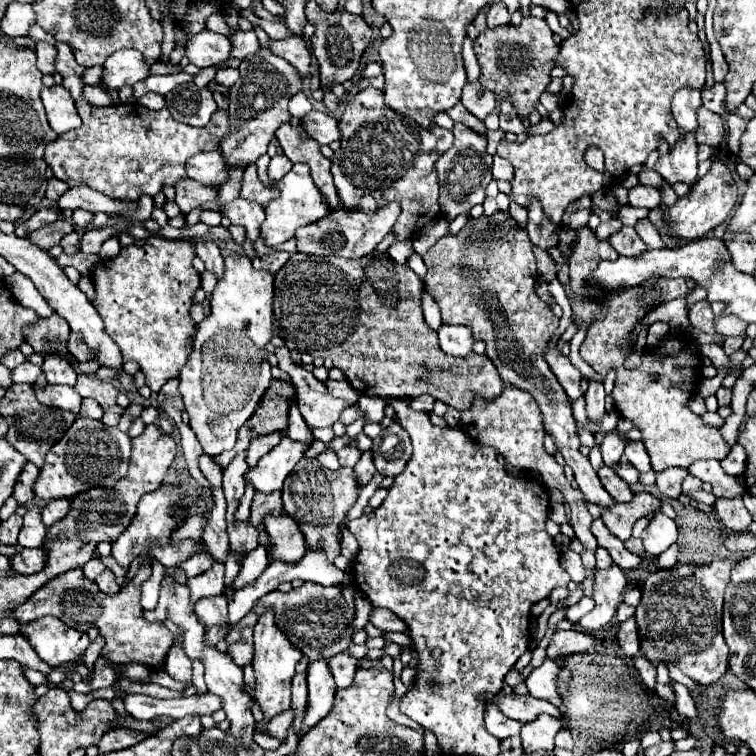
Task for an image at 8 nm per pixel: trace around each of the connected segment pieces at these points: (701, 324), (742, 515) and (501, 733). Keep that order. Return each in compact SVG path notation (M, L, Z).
M707 299L698 301L690 309L690 325L704 331L704 333L716 333L712 325L714 313L712 313L711 304Z
M734 497L734 499L718 499L714 503L716 515L720 519L720 523L732 531L746 531L748 525L752 523L752 517L748 513L748 509L742 503L742 497Z
M496 705L486 707L484 725L486 725L486 731L490 735L494 735L496 739L506 739L506 737L512 737L512 735L520 735L520 729L522 729L520 721L508 719L506 715L500 715L500 711L496 711Z

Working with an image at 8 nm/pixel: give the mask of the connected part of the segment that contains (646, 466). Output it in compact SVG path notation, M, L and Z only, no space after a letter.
M630 441L630 443L626 445L624 455L628 457L628 461L630 461L640 473L646 473L646 471L652 469L652 467L650 467L648 453L646 453L646 447L644 447L642 441Z

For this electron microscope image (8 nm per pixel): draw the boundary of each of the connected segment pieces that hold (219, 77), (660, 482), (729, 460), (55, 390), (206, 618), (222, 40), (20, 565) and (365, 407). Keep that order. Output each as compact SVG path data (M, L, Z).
M220 69L220 71L216 73L216 83L224 85L224 87L232 87L238 77L240 77L240 75L238 75L238 69Z
M670 467L668 471L656 473L656 487L660 489L662 495L676 499L682 493L682 481L688 475L688 469L680 469L680 467Z
M736 443L730 450L730 453L720 461L720 465L728 475L740 477L746 470L747 458L742 445Z
M46 383L46 387L38 387L32 385L36 399L42 405L50 405L50 407L60 407L64 411L72 411L72 413L80 413L80 403L82 397L68 385L50 385Z
M224 595L204 597L196 601L196 613L204 627L226 627L228 625L228 603Z
M204 29L186 43L186 57L196 67L214 67L230 59L230 41L224 35Z
M22 549L10 557L10 567L14 573L30 575L44 567L46 551L44 549Z
M362 395L358 399L358 403L360 403L362 411L364 411L366 423L382 423L382 419L384 419L384 399Z

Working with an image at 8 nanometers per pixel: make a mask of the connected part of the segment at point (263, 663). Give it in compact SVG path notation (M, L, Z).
M266 611L264 615L260 615L260 623L254 629L254 649L256 649L254 659L252 659L252 667L254 667L254 675L256 675L254 699L258 701L258 705L264 713L264 719L256 721L256 731L266 733L268 721L290 707L290 681L294 677L294 667L296 667L298 659L302 657L302 651L292 649L292 643L288 641L288 637L274 625L272 611Z

